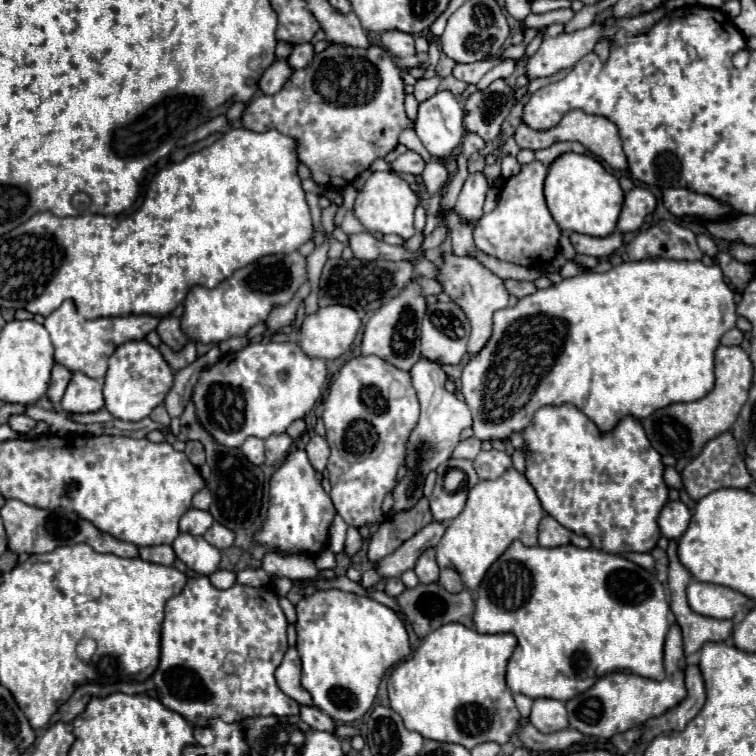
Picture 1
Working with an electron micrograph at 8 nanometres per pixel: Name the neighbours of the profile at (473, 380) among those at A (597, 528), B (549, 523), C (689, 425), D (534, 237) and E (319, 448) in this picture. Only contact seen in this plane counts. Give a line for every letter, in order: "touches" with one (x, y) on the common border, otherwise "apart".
A: touches (583, 413)
B: apart
C: touches (696, 399)
D: apart
E: apart

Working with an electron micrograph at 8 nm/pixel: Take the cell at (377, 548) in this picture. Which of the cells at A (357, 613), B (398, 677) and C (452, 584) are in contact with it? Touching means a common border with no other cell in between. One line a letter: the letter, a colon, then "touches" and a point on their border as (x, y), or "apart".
A: apart
B: apart
C: apart

